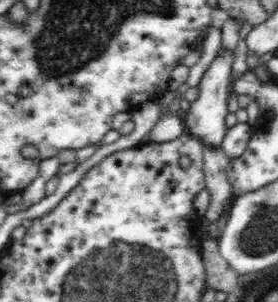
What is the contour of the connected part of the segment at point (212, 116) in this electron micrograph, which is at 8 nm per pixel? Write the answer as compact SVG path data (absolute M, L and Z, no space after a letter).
M221 47L216 58L202 76L203 78L198 86L198 99L191 102L191 108L187 110L185 119L187 132L199 139L205 148L219 148L223 144L223 138L228 130L226 116L229 114L228 97L230 94L230 75L233 60L233 51L222 49Z

